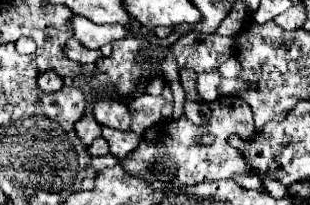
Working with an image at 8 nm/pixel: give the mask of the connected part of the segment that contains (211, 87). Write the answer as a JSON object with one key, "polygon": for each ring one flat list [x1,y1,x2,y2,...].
{"polygon":[[212,70,212,74,198,74,198,92,204,100,216,100,220,96,218,88,222,82,222,74,218,70]]}

